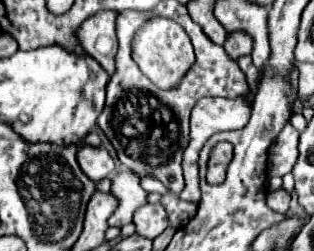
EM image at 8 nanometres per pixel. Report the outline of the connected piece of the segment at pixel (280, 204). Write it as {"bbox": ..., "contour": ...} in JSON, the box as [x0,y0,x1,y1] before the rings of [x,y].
{"bbox":[266,187,290,213],"contour":[[[280,187],[280,189],[276,189],[276,191],[270,191],[266,199],[268,199],[268,207],[270,207],[270,209],[274,209],[274,211],[278,211],[278,213],[286,213],[286,211],[288,211],[290,193],[288,193],[284,187]]]}

